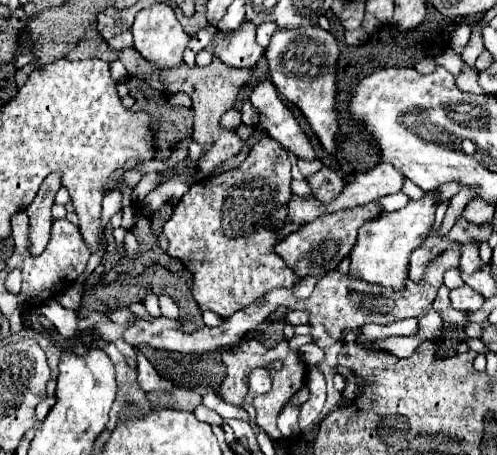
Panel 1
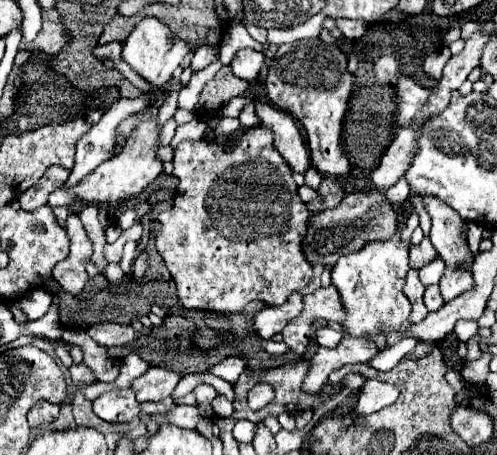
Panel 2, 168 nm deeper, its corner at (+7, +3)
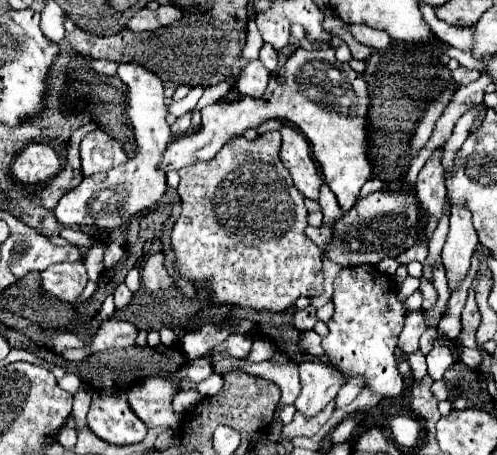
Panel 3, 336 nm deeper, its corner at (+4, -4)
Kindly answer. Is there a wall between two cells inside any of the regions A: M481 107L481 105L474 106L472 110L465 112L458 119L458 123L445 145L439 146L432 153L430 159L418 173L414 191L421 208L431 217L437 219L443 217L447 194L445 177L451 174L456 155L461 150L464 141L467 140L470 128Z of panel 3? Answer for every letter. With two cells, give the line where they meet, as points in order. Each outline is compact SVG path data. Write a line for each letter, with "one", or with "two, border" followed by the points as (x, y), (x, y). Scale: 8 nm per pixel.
A: two, border (443, 146), (441, 166), (445, 176)

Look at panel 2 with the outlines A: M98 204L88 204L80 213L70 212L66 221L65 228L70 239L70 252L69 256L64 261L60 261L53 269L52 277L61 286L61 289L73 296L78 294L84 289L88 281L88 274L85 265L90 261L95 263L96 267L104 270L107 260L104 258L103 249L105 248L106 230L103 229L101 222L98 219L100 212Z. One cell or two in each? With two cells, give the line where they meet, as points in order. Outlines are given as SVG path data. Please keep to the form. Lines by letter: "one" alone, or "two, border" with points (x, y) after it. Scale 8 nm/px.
A: two, border (80, 214), (80, 221), (92, 242), (91, 260)

